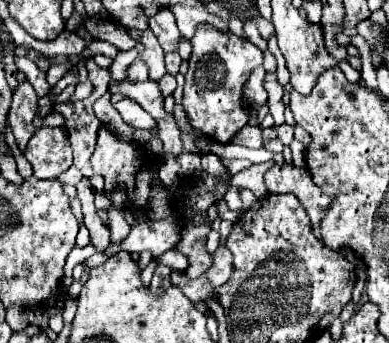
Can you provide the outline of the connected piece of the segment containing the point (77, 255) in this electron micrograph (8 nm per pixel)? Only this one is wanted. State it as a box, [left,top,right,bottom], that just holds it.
[64,243,96,278]

